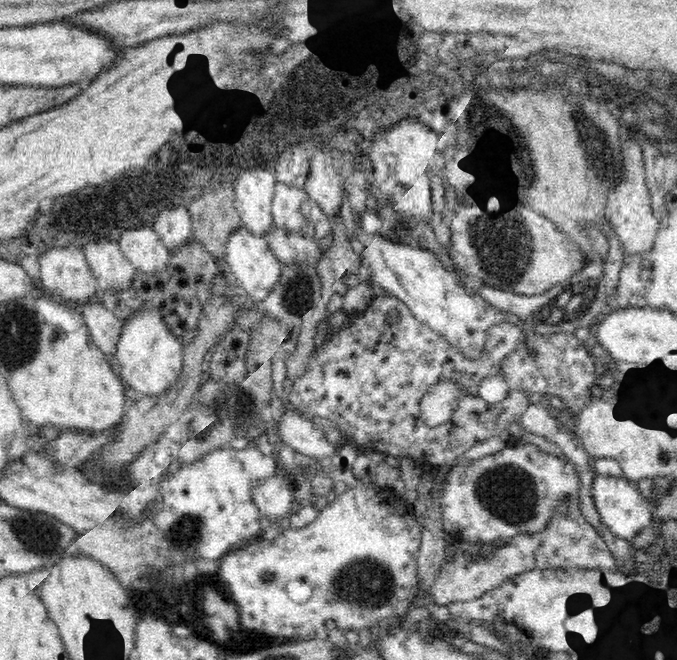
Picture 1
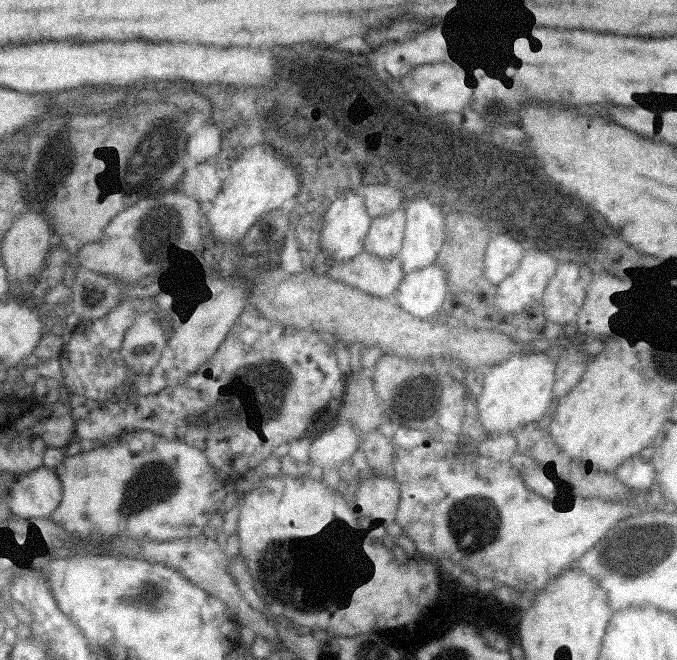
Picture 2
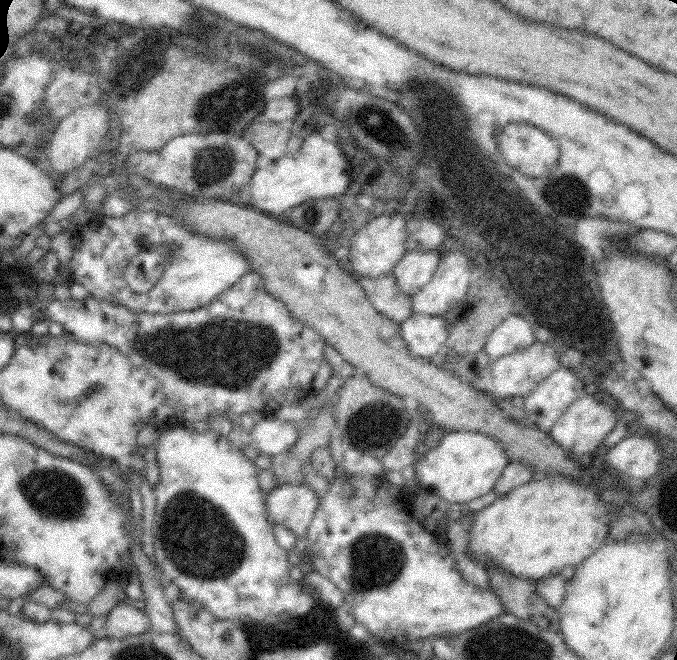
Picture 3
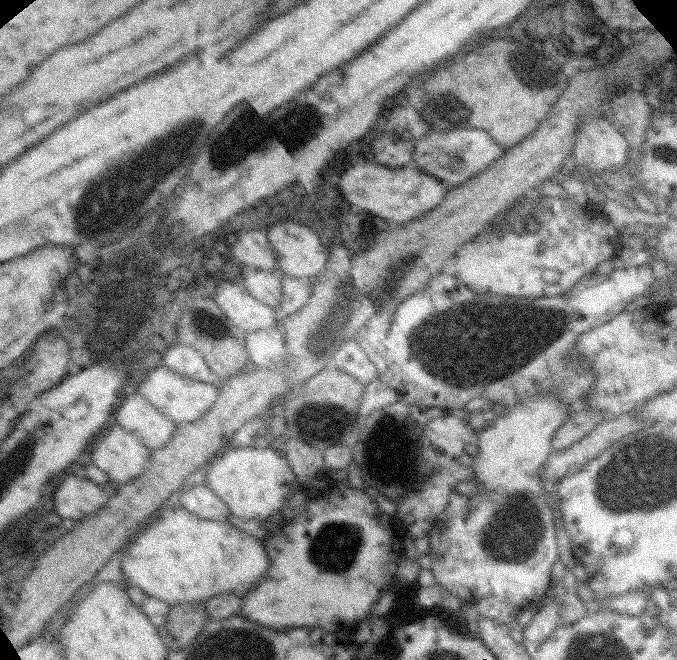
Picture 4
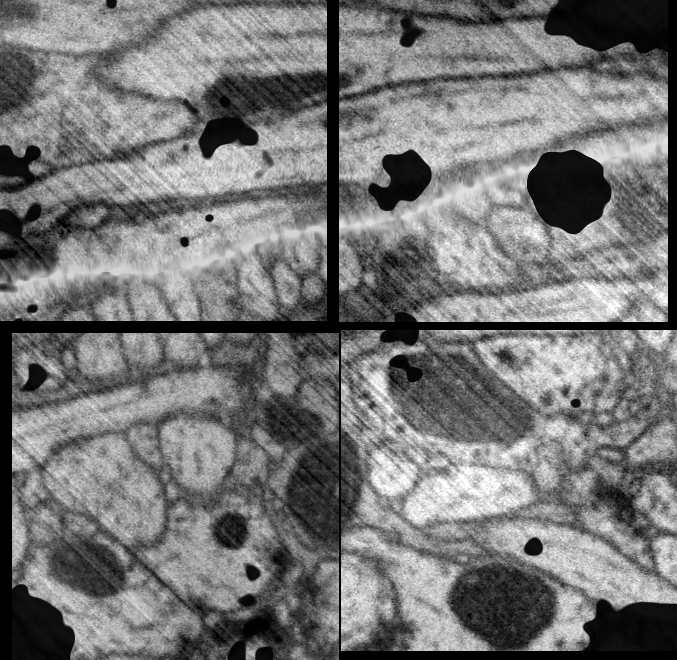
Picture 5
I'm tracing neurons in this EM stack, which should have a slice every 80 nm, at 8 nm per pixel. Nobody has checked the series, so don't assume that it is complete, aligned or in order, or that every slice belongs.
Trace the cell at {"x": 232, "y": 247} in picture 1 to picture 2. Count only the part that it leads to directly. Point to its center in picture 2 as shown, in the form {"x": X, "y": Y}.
{"x": 423, "y": 293}

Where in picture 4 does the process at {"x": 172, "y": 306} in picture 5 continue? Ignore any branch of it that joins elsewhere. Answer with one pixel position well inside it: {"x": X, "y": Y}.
{"x": 182, "y": 361}

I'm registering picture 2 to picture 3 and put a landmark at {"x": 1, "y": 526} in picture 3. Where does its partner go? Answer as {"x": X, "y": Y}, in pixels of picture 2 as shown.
{"x": 114, "y": 649}

